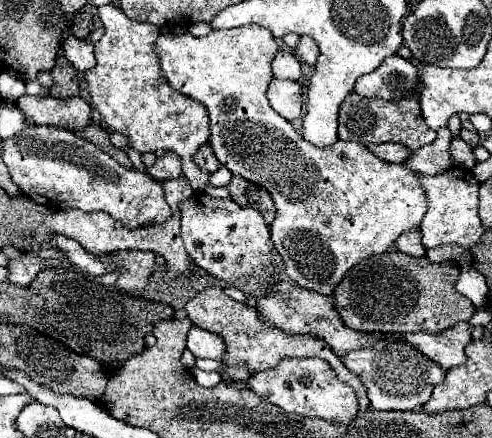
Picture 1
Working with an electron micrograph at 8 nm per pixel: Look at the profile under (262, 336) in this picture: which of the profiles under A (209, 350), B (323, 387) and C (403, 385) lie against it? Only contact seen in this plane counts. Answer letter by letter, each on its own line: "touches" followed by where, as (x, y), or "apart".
A: touches (217, 334)
B: touches (322, 359)
C: touches (357, 378)

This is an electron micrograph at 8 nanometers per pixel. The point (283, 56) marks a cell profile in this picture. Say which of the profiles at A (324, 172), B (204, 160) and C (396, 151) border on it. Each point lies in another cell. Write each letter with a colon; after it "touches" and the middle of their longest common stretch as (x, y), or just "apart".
A: touches (271, 63)
B: apart
C: apart

